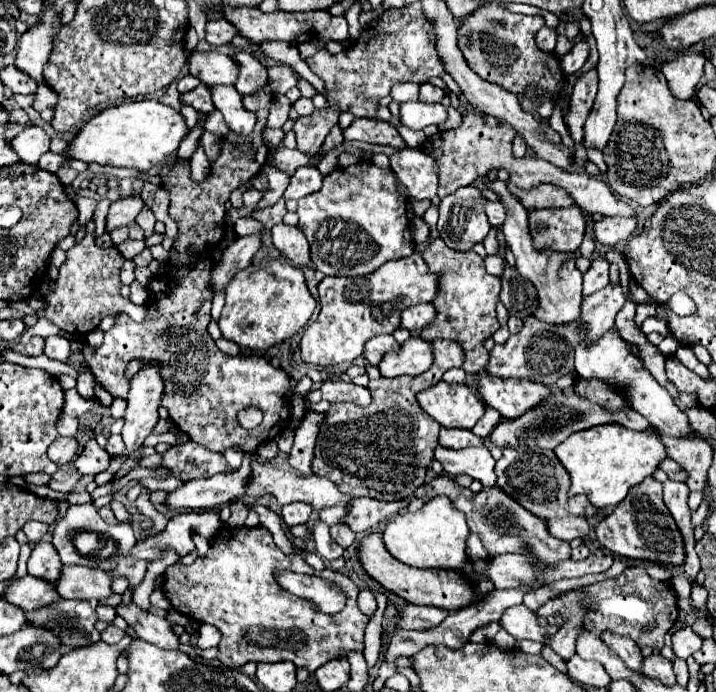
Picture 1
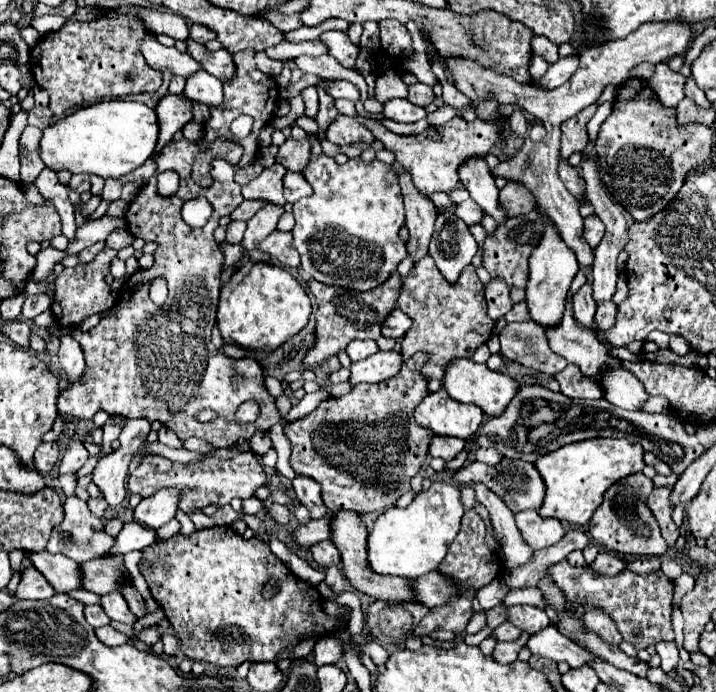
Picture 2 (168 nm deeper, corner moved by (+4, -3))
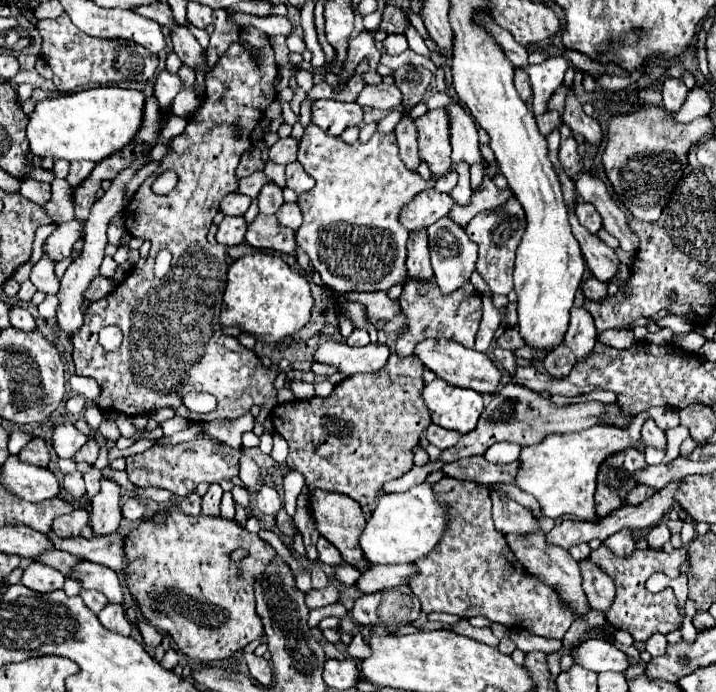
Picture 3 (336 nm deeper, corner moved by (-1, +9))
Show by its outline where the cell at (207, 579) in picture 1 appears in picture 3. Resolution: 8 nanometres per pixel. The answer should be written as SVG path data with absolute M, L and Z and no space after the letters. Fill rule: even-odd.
M172 506L168 510L168 518L164 524L154 524L152 518L142 520L128 536L126 536L126 556L128 556L128 568L126 568L126 582L128 588L132 592L132 596L136 598L136 604L140 606L144 618L148 620L148 624L156 626L160 632L166 632L172 636L174 644L178 646L178 650L190 658L198 658L198 660L224 660L224 658L232 658L238 650L242 650L246 644L250 644L252 640L258 640L264 636L264 628L262 628L262 618L256 612L256 598L254 598L254 580L264 572L264 568L270 564L270 560L276 556L276 550L260 540L258 534L250 534L246 528L242 528L236 520L226 520L226 518L214 518L214 516L188 516L184 512L180 512L176 506ZM244 548L248 550L248 554L240 560L240 562L230 562L230 556L234 550Z

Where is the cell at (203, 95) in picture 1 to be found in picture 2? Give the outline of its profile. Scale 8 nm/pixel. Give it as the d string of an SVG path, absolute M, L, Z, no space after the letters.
M167 94L163 96L163 100L159 100L155 114L159 122L159 138L155 154L159 154L161 148L167 142L171 142L173 134L193 118L193 114L189 108L189 100L185 96L173 96L173 94Z

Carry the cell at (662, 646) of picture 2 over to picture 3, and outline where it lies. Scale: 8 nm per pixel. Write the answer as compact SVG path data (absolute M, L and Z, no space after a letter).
M654 634L652 638L648 638L646 644L648 644L646 650L648 650L652 656L662 656L662 652L666 652L666 648L668 648L668 640L666 640L664 634Z

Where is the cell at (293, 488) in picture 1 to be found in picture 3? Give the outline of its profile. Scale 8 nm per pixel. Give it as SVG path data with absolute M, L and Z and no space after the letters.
M210 438L202 440L190 440L178 446L158 446L154 444L142 454L134 454L126 458L126 472L128 478L140 486L140 488L164 488L170 490L176 496L188 496L196 490L200 482L220 482L220 480L232 480L240 472L240 456L242 450L230 448L226 444L220 444Z

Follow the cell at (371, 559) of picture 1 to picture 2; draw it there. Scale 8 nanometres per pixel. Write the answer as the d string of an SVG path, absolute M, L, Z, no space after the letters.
M341 510L337 514L333 514L331 520L331 542L337 546L337 550L341 552L341 570L343 576L351 582L351 586L371 598L377 600L385 600L385 602L405 602L405 600L413 600L411 596L411 588L409 588L409 580L405 578L397 578L397 576L381 576L377 572L373 572L369 568L369 564L365 564L365 540L367 540L367 528L363 524L363 520L359 518L359 514L349 512L349 510Z

